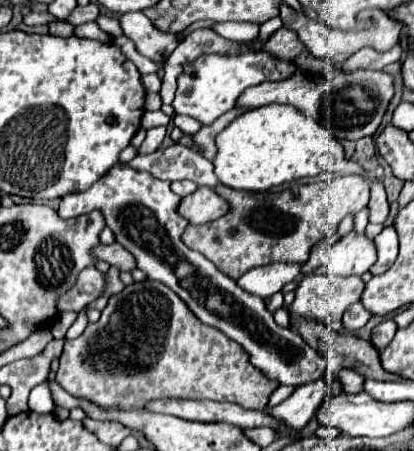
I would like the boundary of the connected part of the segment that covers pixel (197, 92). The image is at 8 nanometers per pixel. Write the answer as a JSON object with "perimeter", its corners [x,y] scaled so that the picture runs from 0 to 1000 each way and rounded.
{"perimeter":[[[589,118],[589,122],[498,122],[449,144],[449,157],[435,166],[435,188],[425,220],[415,228],[430,255],[454,255],[478,264],[488,277],[507,277],[517,264],[556,246],[575,211],[604,193],[638,180],[681,180],[710,162],[710,140],[676,135],[652,118]]]}

